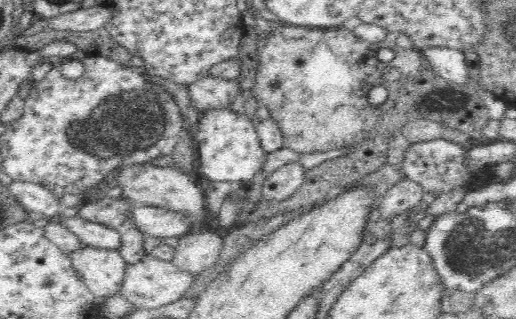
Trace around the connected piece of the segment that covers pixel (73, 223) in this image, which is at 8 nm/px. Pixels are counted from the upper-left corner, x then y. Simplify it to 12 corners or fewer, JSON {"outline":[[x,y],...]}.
{"outline":[[78,214],[55,221],[81,239],[83,246],[120,250],[116,229]]}

